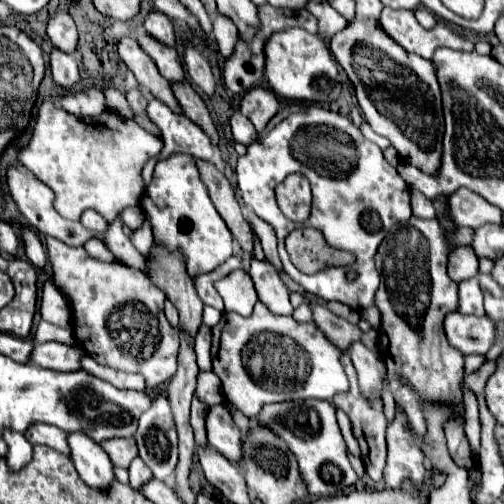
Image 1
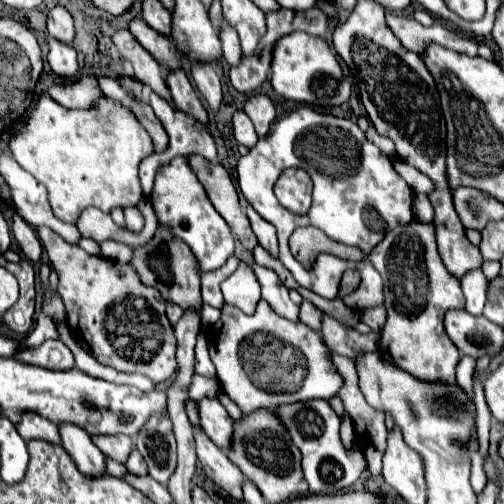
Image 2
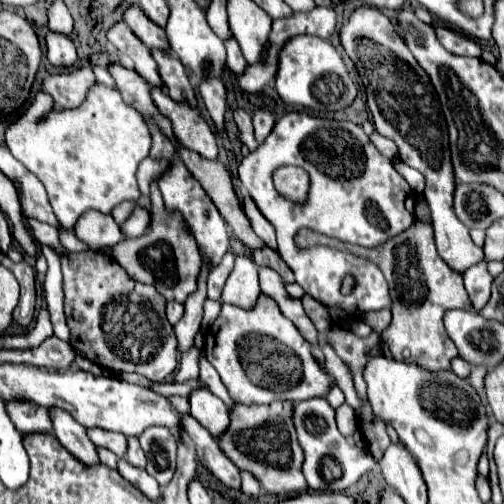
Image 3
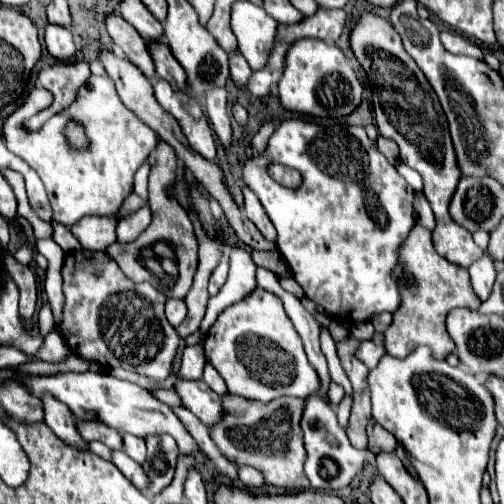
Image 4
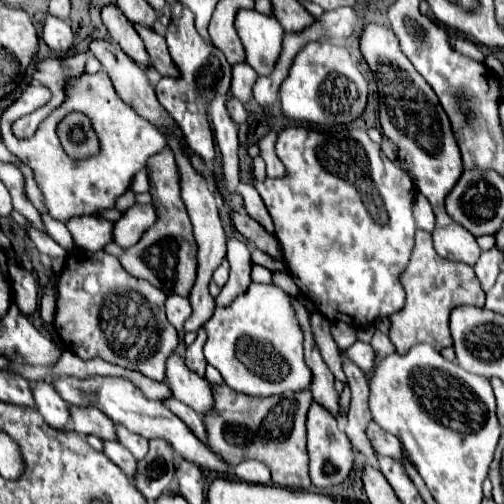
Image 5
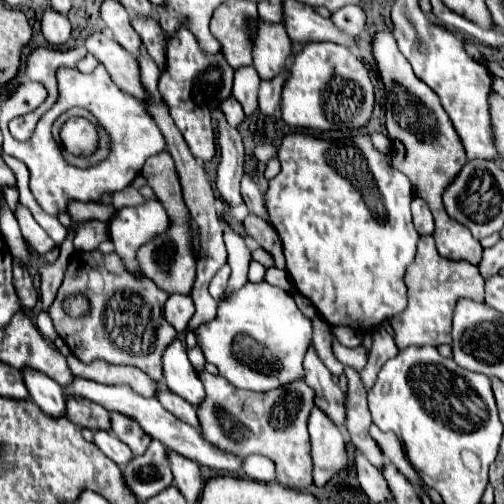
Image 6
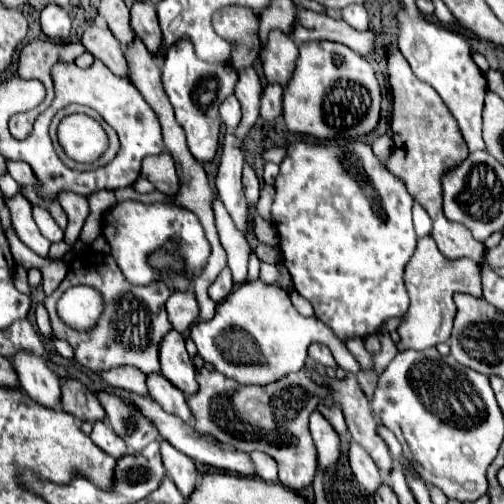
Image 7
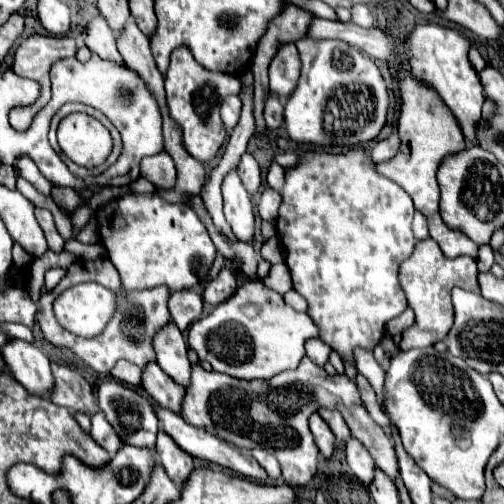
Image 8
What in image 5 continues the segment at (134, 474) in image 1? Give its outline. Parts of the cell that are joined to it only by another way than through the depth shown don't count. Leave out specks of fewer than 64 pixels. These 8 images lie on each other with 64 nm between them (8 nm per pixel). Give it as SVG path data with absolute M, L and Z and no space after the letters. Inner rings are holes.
M116 424L116 436L118 436L118 440L132 452L132 456L136 458L136 460L140 460L140 458L144 458L146 456L146 452L148 452L148 440L146 438L142 438L140 434L136 434L136 432L130 432L126 426L122 426L122 424Z

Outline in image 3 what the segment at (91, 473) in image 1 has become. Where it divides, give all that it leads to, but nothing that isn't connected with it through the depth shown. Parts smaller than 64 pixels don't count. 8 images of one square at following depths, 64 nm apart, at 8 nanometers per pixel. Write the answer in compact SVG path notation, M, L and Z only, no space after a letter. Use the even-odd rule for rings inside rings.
M50 408L48 410L52 426L54 426L54 436L62 442L62 446L72 452L78 460L84 464L94 464L98 462L96 446L88 440L86 428L80 426L66 410L62 408Z

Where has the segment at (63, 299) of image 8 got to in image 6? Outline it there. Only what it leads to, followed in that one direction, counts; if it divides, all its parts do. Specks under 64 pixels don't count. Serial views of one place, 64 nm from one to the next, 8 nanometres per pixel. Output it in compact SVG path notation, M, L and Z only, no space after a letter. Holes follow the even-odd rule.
M74 294L74 296L68 296L64 300L64 312L72 318L80 318L80 316L86 316L90 312L90 302L84 294Z

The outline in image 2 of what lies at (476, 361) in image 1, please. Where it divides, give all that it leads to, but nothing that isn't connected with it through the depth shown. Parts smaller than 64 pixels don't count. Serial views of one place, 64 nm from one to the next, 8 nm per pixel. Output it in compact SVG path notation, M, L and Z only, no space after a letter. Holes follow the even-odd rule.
M464 356L456 367L457 384L462 388L462 390L464 390L464 392L466 392L466 396L468 396L472 402L474 399L472 377L475 366L476 360L469 356ZM474 444L474 450L472 450L472 488L476 494L480 494L486 486L486 472L484 472L484 466L482 466L482 458L478 454L478 444Z

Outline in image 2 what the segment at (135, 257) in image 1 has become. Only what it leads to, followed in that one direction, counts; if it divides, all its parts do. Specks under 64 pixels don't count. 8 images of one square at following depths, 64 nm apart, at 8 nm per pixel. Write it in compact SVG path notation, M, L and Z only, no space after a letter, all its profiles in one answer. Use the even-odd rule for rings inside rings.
M108 240L108 242L102 242L100 248L102 248L102 256L108 256L112 260L120 260L122 264L128 264L132 258L132 248L126 244L116 244L116 242Z

